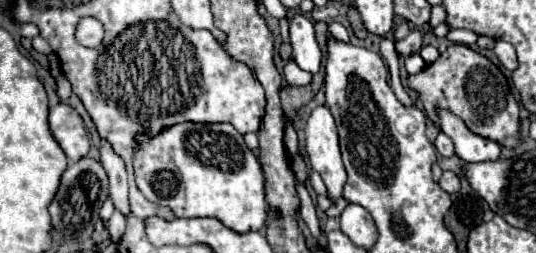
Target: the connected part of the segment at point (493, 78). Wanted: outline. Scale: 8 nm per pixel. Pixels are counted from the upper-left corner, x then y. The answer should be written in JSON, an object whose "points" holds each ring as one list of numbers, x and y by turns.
{"points":[[448,46,436,62,428,64,422,72,408,76,408,86,418,92,424,112,434,124,438,124,436,110,442,108,462,118,468,130,482,138,494,140,506,148,516,148,520,144,520,108,508,88,504,74,488,58,470,50,468,46]]}

